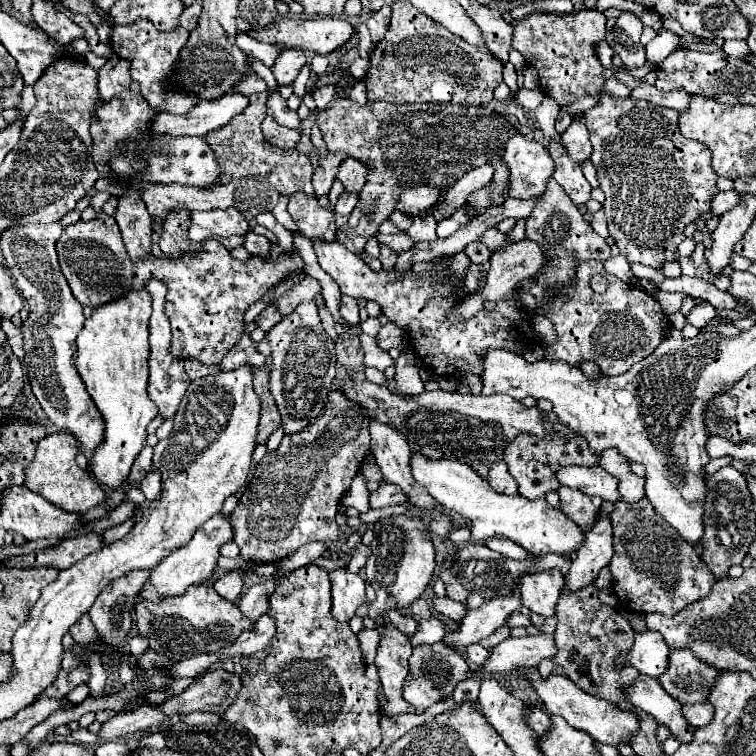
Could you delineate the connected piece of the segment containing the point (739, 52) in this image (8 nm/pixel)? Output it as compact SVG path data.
M729 40L722 45L723 51L732 57L745 59L752 52L744 40Z

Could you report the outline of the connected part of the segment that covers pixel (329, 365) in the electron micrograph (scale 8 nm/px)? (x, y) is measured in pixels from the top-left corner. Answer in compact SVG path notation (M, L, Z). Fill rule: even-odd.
M301 302L273 330L267 332L267 340L271 344L273 358L269 390L281 412L285 434L293 434L303 430L327 402L337 370L335 344L323 330L315 302Z

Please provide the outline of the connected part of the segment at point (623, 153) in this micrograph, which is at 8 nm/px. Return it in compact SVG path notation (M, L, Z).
M603 96L597 106L585 112L589 140L593 144L591 162L605 194L603 212L609 234L615 238L619 252L631 264L663 268L667 262L679 262L677 246L685 240L685 226L711 210L717 188L717 172L711 166L711 150L697 140L689 140L679 132L679 112L661 108L645 100Z

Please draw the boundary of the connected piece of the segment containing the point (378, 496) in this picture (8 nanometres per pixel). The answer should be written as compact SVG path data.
M381 484L375 492L371 492L371 496L369 496L369 506L371 508L385 508L385 506L395 506L395 504L401 504L401 502L405 502L405 494L399 490L399 488L395 488L395 486L391 486L391 484Z

